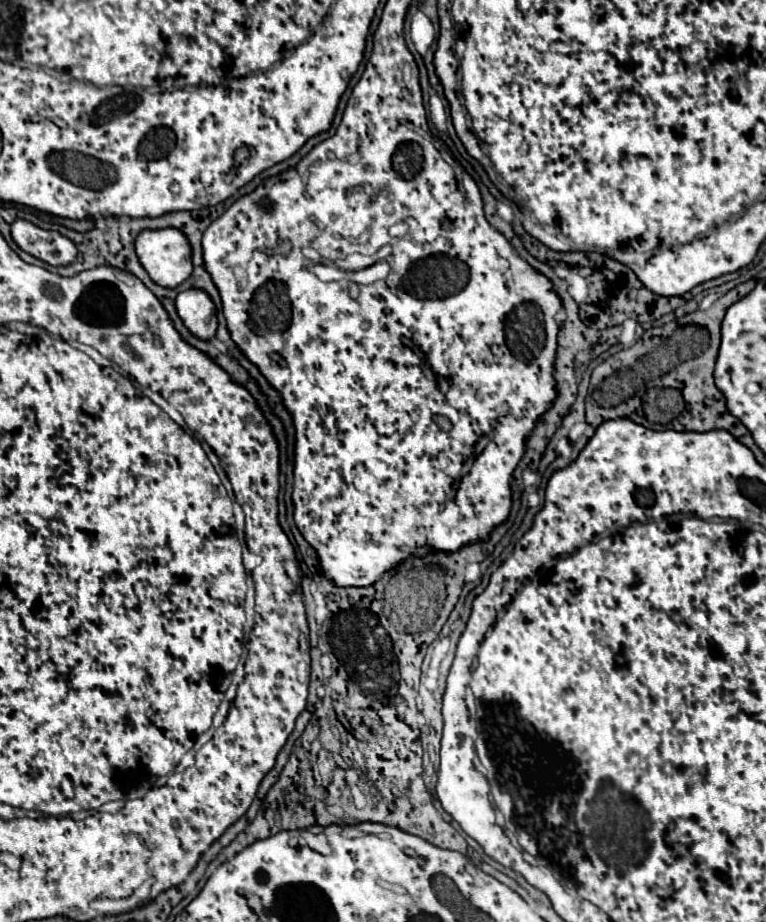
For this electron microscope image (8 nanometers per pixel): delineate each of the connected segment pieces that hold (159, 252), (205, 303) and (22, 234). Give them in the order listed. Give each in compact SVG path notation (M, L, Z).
M165 227L165 229L145 229L137 235L135 241L135 249L139 255L141 265L147 269L147 273L151 275L151 279L163 287L177 287L181 285L185 279L189 279L189 275L193 273L193 261L191 261L191 243L185 237L185 233L181 229L175 227Z
M185 289L177 295L177 313L185 327L201 339L213 339L217 331L217 307L203 289Z
M15 219L11 223L11 235L23 251L49 265L67 265L77 255L77 247L71 239L63 237L59 231L41 229L25 219Z

